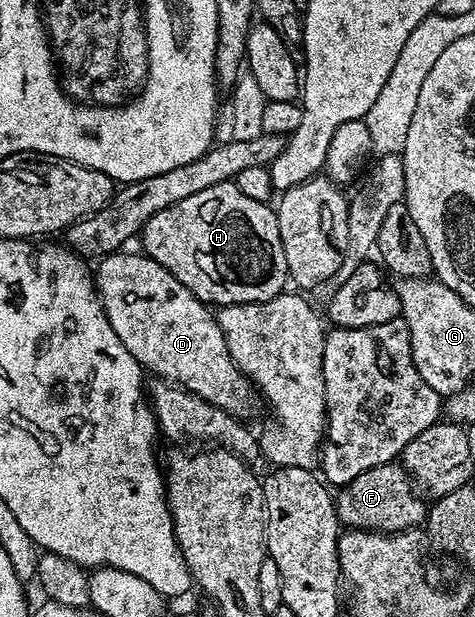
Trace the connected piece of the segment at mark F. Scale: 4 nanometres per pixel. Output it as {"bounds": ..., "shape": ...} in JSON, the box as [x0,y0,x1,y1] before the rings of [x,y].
{"bounds":[334,461,429,531],"shape":[[[396,461],[358,473],[354,481],[335,492],[334,498],[336,516],[345,528],[353,531],[407,531],[419,528],[428,518],[429,504],[425,496],[418,493],[408,472]]]}

